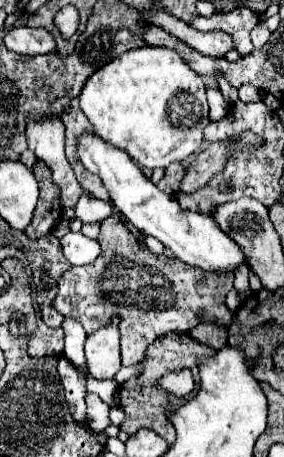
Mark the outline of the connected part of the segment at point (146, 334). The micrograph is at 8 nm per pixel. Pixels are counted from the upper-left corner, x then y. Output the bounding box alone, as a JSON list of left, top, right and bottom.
[54,213,234,367]

